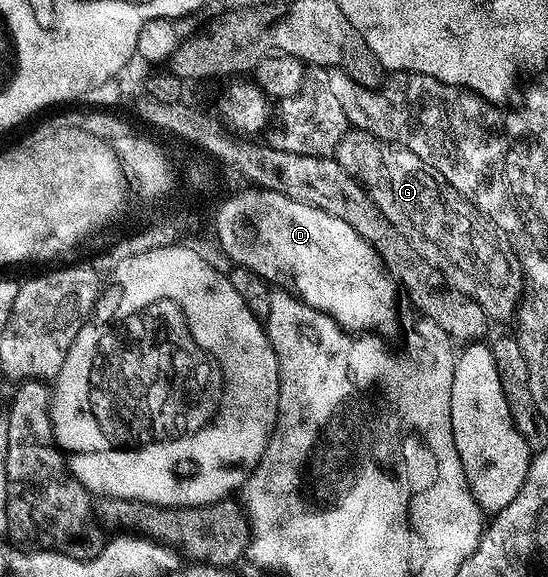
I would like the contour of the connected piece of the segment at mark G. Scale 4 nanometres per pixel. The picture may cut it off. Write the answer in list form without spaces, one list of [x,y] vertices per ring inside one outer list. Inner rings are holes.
[[[349,131],[337,144],[335,158],[338,164],[364,185],[379,211],[383,211],[383,215],[387,215],[387,219],[399,227],[403,239],[407,239],[407,243],[411,243],[411,247],[415,247],[415,251],[419,251],[427,263],[436,267],[453,288],[479,302],[490,322],[514,320],[527,282],[509,238],[497,228],[495,222],[488,221],[467,198],[451,187],[451,183],[447,183],[447,179],[443,179],[443,175],[439,175],[426,161],[419,159],[419,155],[407,148],[381,141],[369,133]]]

